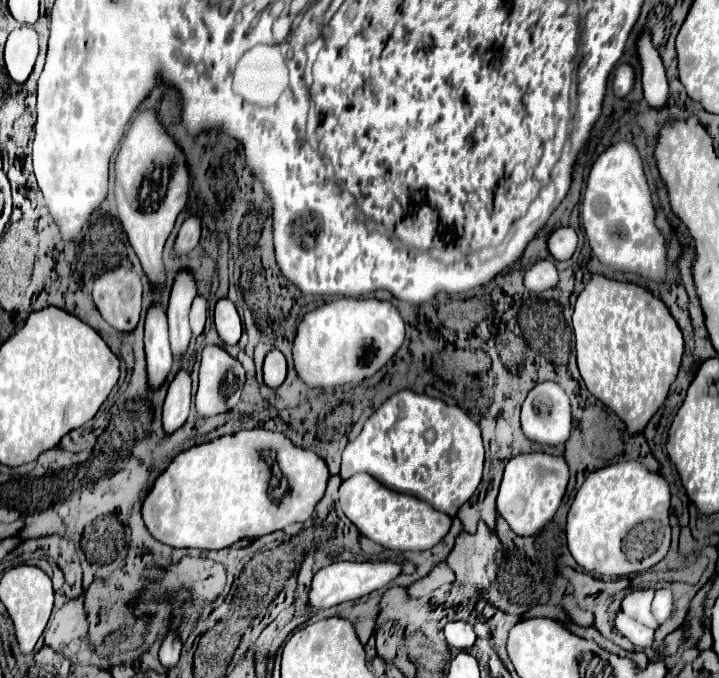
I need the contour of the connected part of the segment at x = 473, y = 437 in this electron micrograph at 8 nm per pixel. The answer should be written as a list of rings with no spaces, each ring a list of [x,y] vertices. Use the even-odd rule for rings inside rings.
[[[400,390],[366,420],[360,436],[344,448],[340,478],[346,480],[358,472],[366,472],[386,488],[412,494],[454,518],[458,508],[478,488],[482,464],[484,446],[480,428],[462,408],[412,390]]]

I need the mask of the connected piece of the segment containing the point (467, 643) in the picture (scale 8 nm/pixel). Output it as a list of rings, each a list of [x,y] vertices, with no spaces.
[[[448,622],[444,626],[444,636],[448,646],[458,648],[458,650],[468,650],[476,642],[476,634],[468,622]]]

